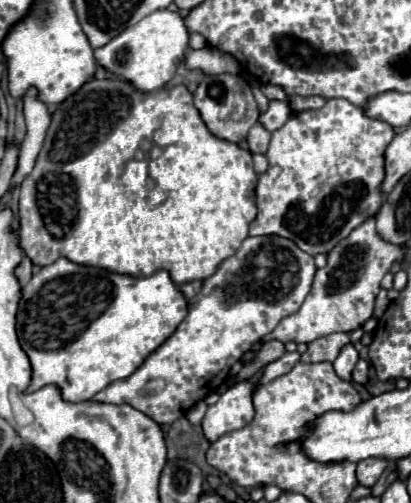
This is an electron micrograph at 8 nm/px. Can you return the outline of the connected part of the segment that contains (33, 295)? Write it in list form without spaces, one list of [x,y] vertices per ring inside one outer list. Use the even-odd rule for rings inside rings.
[[[60,257],[56,263],[42,267],[22,289],[16,331],[32,365],[28,393],[46,385],[56,385],[64,401],[88,401],[108,383],[134,373],[142,361],[176,331],[184,317],[186,297],[174,287],[168,271],[156,271],[150,277],[130,277],[98,267],[76,265],[66,257]]]

